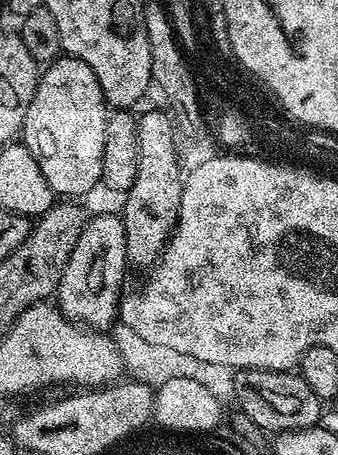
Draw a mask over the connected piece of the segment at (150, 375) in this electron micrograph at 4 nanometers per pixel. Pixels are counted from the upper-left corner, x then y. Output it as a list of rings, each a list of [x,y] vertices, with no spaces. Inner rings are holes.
[[[118,324],[113,331],[117,348],[120,351],[122,366],[126,374],[134,381],[147,384],[154,389],[163,386],[176,377],[191,377],[201,385],[211,389],[211,393],[222,401],[234,398],[234,370],[230,367],[201,361],[191,354],[178,352],[167,345],[152,345],[143,337],[135,335],[134,330],[125,324]]]

